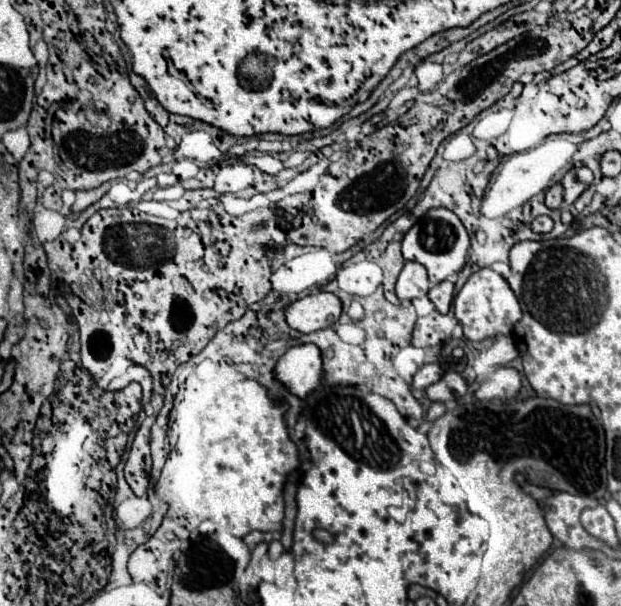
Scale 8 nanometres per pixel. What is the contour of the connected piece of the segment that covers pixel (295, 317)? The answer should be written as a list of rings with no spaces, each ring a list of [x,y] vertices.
[[[315,292],[295,300],[287,310],[287,324],[303,334],[333,326],[341,316],[341,300],[329,292]]]

